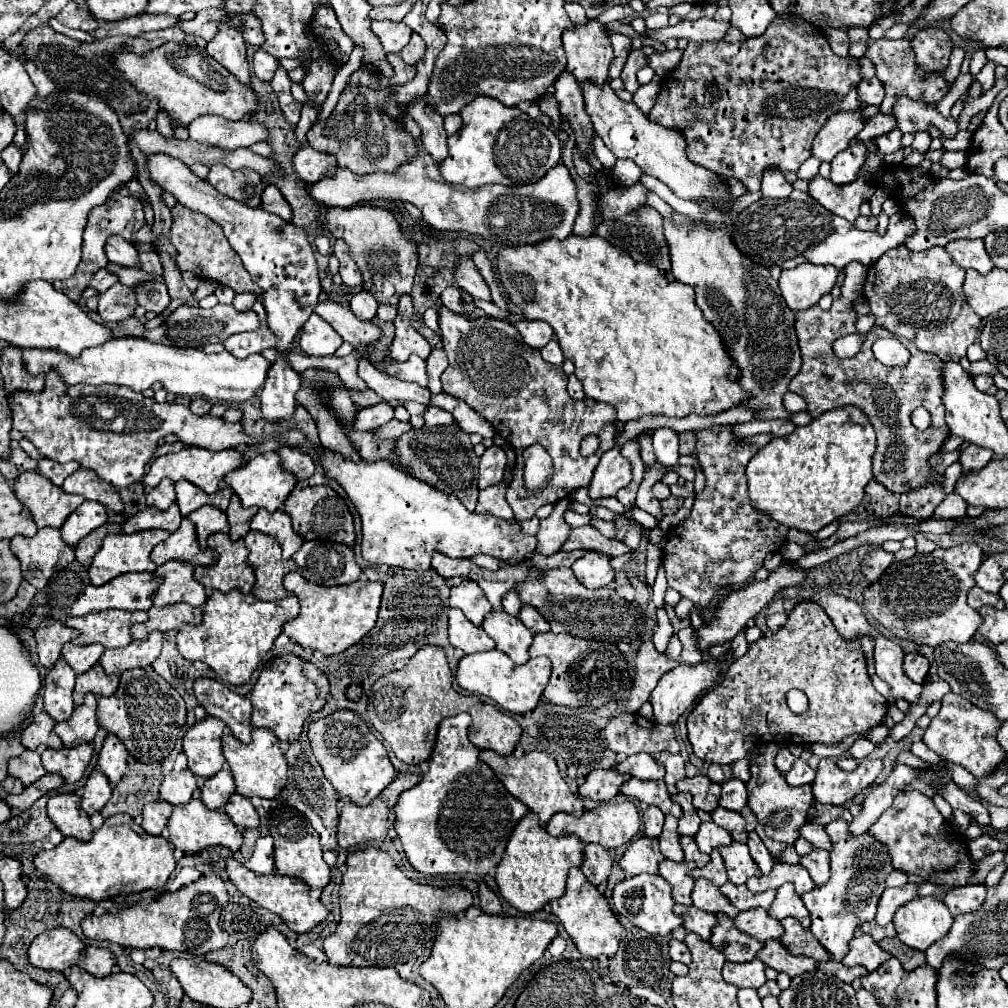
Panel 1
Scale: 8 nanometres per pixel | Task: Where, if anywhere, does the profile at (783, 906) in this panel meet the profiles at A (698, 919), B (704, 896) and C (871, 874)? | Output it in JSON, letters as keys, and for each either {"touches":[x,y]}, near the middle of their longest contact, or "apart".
{"A":"apart","B":"apart","C":{"touches":[807,910]}}

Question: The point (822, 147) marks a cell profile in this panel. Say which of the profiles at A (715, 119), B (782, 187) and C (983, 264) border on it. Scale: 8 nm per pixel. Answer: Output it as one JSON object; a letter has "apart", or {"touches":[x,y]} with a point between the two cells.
{"A":{"touches":[826,122]},"B":"apart","C":"apart"}

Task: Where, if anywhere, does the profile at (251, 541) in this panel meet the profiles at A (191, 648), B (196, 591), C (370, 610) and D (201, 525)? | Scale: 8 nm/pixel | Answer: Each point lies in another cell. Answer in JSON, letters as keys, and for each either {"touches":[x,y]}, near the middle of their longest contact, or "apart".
{"A":{"touches":[268,600]},"B":"apart","C":{"touches":[284,578]},"D":"apart"}

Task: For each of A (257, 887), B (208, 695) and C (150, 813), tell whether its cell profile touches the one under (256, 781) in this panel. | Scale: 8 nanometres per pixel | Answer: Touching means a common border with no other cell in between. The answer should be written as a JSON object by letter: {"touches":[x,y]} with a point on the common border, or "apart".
{"A":"apart","B":{"touches":[238,739]},"C":"apart"}

